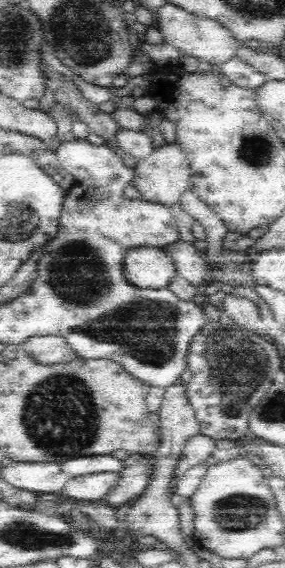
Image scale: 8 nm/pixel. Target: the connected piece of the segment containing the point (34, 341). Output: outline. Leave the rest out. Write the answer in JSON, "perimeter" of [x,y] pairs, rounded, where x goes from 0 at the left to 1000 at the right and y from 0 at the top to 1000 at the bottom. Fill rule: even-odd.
{"perimeter":[[[109,592],[77,600],[77,616],[140,641],[239,637],[267,621],[221,592]]]}

